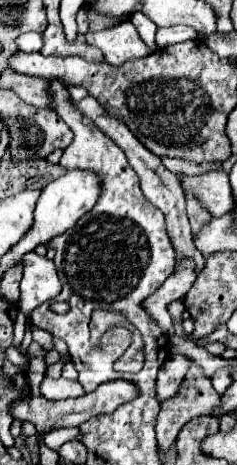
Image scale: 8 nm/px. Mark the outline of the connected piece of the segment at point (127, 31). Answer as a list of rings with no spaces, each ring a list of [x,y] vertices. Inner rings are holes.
[[[124,22],[102,32],[88,32],[84,34],[84,38],[86,44],[98,46],[102,50],[104,60],[110,66],[122,66],[128,60],[136,60],[148,54],[148,48],[140,40],[132,22]]]

